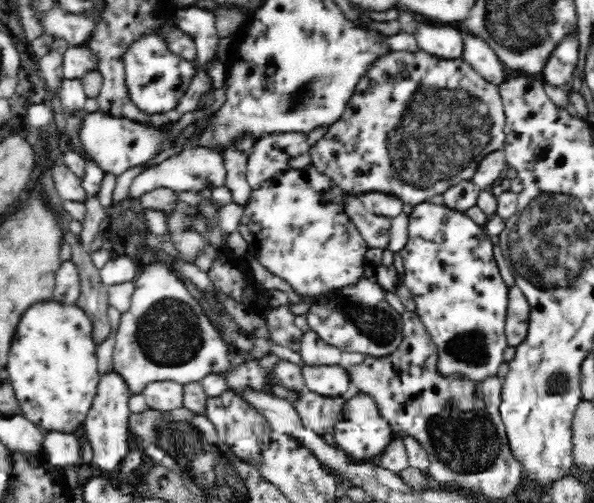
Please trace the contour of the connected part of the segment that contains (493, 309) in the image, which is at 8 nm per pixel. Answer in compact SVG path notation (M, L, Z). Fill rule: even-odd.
M434 201L416 204L409 215L409 240L399 251L405 268L402 280L412 292L417 313L437 350L437 373L445 379L462 377L484 382L498 376L498 367L504 363L504 351L509 347L505 334L508 285L500 276L490 234L485 226L476 223L465 213L438 205Z

